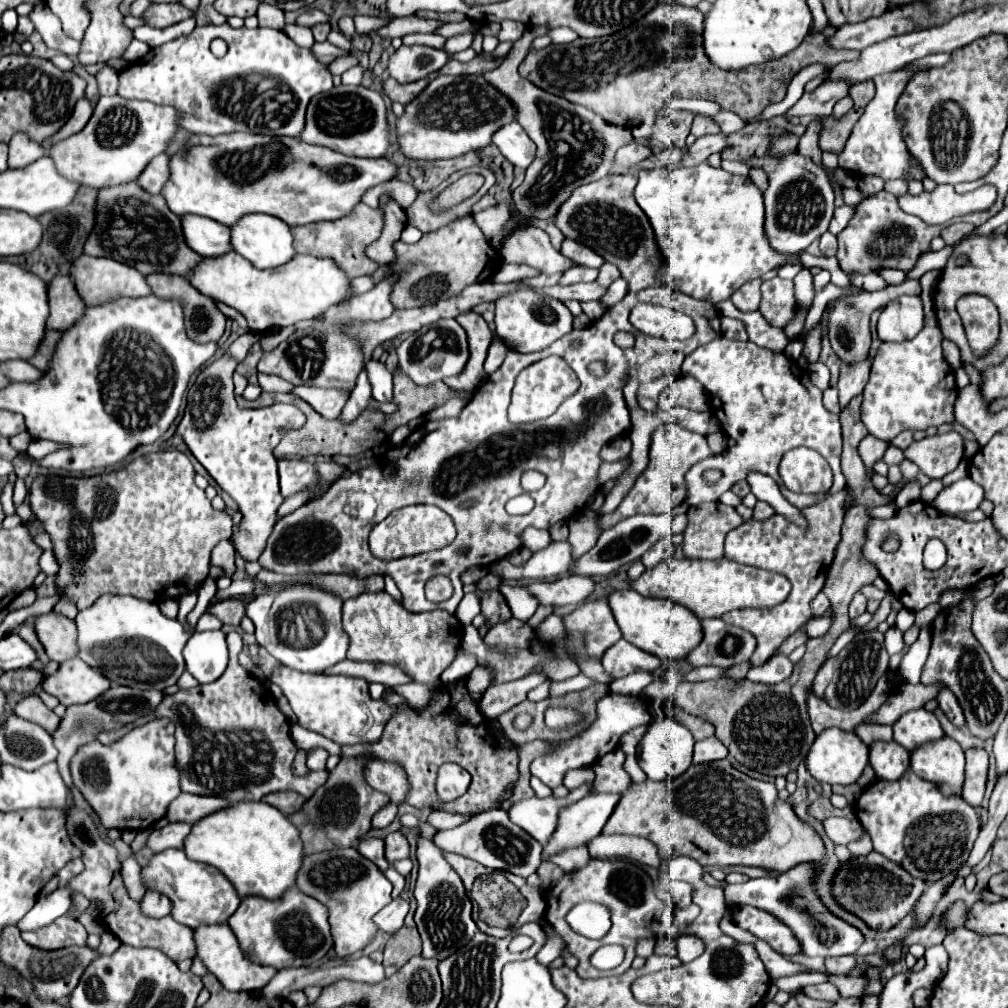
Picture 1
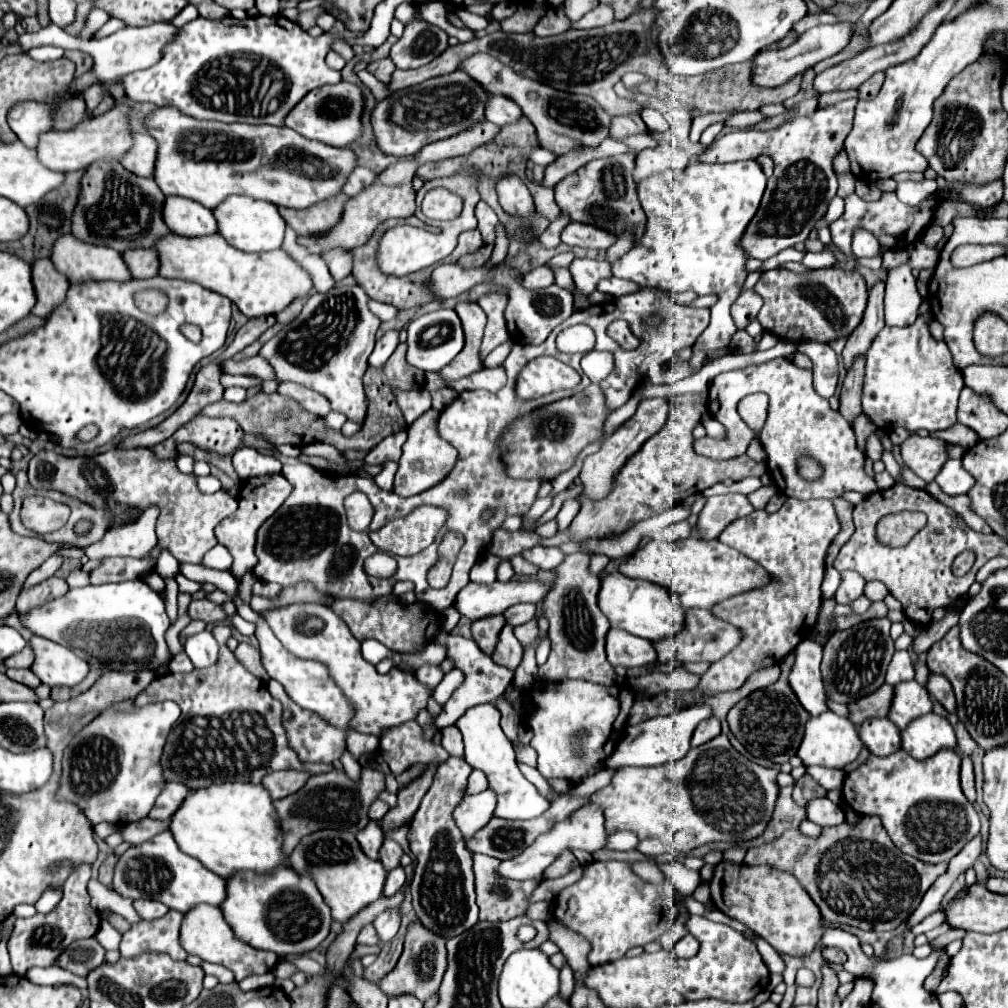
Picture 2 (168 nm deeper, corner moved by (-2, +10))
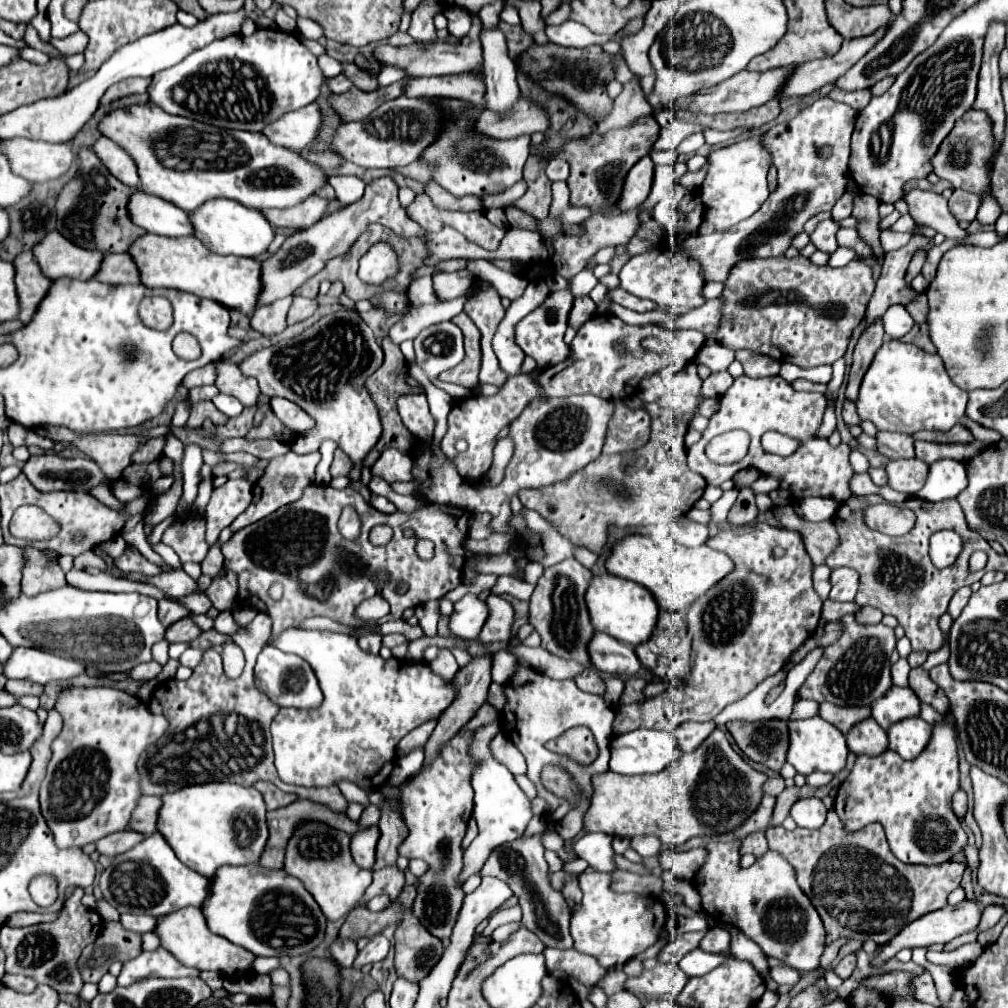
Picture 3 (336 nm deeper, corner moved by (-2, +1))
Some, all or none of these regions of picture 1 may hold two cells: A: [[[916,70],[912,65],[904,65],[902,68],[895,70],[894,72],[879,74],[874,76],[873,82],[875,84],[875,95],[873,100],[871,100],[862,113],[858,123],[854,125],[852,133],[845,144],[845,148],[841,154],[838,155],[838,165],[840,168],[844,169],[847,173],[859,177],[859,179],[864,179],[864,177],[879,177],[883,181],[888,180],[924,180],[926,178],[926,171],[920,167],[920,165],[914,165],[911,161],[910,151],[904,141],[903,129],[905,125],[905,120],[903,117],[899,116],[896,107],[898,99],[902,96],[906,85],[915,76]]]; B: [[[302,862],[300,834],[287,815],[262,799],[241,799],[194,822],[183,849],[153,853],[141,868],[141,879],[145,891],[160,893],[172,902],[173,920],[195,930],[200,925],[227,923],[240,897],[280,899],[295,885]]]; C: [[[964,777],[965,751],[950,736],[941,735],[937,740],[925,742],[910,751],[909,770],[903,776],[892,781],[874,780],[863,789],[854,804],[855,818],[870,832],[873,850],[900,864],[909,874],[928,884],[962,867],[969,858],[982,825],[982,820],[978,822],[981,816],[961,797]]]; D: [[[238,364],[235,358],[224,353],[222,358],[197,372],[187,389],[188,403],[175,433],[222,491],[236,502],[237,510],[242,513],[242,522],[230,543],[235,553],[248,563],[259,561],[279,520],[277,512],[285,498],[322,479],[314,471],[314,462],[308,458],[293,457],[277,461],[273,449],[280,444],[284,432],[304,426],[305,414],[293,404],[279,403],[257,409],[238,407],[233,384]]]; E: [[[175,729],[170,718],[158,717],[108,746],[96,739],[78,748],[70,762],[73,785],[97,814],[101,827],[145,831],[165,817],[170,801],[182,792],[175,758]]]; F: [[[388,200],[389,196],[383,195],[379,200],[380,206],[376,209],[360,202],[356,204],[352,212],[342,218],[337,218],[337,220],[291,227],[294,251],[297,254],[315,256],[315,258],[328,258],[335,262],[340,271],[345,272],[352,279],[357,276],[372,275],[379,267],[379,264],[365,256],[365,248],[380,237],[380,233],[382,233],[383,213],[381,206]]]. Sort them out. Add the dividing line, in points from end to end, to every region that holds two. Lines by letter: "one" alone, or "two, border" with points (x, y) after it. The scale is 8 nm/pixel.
A: one
B: two, border (183, 848), (183, 852), (191, 859), (208, 863), (215, 867), (241, 896)
C: two, border (909, 768), (919, 777), (932, 780), (943, 792), (960, 795)
D: two, border (277, 461), (279, 490), (284, 499)
E: one
F: one

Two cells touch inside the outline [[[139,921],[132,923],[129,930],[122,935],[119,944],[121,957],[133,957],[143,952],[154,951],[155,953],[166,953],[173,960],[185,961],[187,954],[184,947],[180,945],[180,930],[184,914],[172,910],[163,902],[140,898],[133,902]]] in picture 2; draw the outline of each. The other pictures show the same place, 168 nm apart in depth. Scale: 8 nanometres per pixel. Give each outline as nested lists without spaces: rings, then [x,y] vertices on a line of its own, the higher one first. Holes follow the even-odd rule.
[[[140,898],[133,902],[136,912],[139,914],[139,919],[154,920],[165,916],[170,908],[163,902]]]
[[[170,909],[165,916],[154,920],[139,919],[122,935],[119,944],[121,957],[133,957],[143,952],[166,953],[173,960],[185,961],[187,954],[180,945],[180,930],[184,914]]]

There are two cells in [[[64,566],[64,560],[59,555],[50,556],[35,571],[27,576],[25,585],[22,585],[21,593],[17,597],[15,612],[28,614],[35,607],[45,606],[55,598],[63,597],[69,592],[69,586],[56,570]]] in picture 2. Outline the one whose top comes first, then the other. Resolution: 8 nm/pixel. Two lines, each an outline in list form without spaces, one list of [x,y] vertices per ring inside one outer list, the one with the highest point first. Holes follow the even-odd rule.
[[[53,555],[47,558],[37,570],[32,571],[31,574],[27,576],[25,585],[22,585],[21,591],[29,590],[36,586],[36,584],[40,584],[40,582],[44,582],[44,580],[56,576],[56,574],[58,574],[56,570],[60,568],[60,564],[64,566],[65,563],[63,558],[59,555]]]
[[[61,575],[61,578],[58,578],[59,576],[53,576],[29,590],[21,591],[15,604],[15,612],[28,614],[33,608],[45,606],[51,600],[66,595],[69,592],[69,586],[64,576]]]

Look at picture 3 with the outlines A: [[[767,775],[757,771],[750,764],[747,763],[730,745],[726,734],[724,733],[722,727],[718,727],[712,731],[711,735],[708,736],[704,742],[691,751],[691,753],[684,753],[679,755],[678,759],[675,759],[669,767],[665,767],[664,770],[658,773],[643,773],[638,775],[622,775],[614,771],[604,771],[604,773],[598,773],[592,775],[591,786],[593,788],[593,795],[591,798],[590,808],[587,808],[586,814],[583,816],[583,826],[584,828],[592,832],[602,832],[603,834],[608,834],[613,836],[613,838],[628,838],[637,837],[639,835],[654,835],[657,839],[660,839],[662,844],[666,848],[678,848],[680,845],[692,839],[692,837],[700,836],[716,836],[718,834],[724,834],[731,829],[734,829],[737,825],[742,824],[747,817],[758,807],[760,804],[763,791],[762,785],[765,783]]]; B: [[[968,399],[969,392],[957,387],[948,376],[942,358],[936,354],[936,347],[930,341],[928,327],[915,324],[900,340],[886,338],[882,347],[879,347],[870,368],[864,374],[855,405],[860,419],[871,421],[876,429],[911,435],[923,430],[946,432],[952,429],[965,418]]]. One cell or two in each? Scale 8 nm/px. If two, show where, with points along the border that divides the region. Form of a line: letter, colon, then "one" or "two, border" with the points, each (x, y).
A: one
B: two, border (899, 341), (913, 343), (919, 348), (935, 354)

